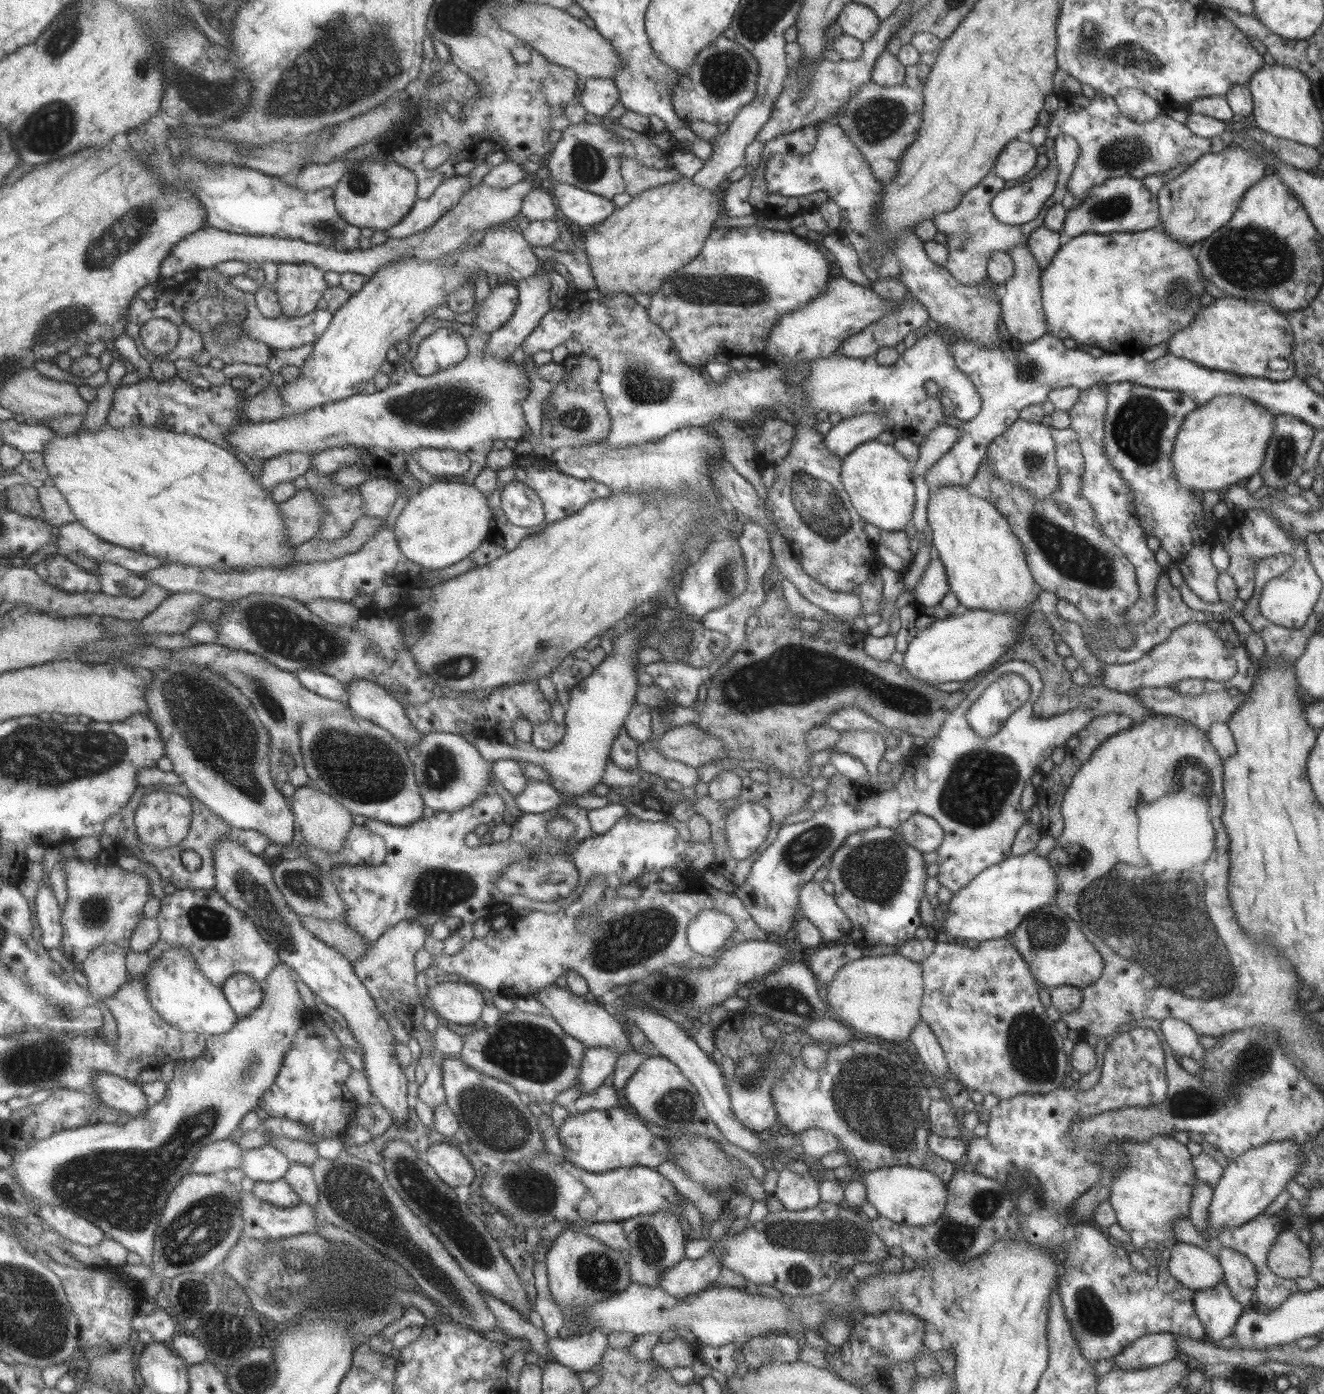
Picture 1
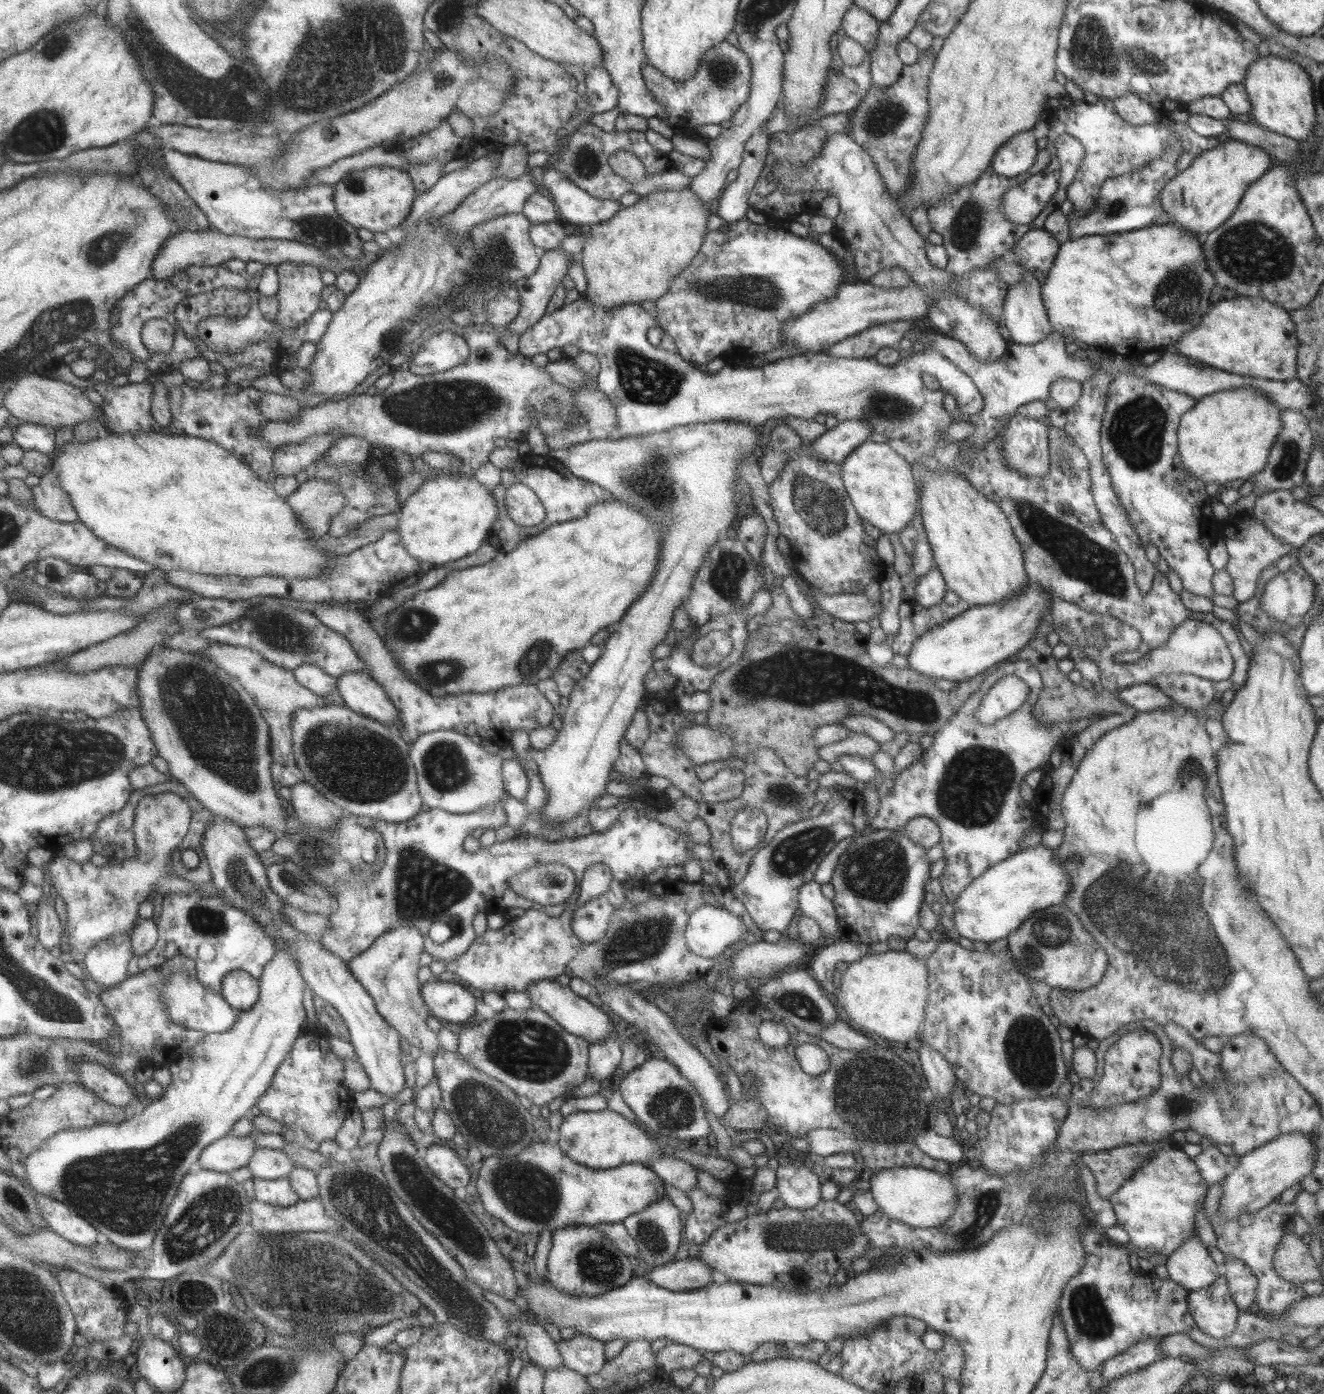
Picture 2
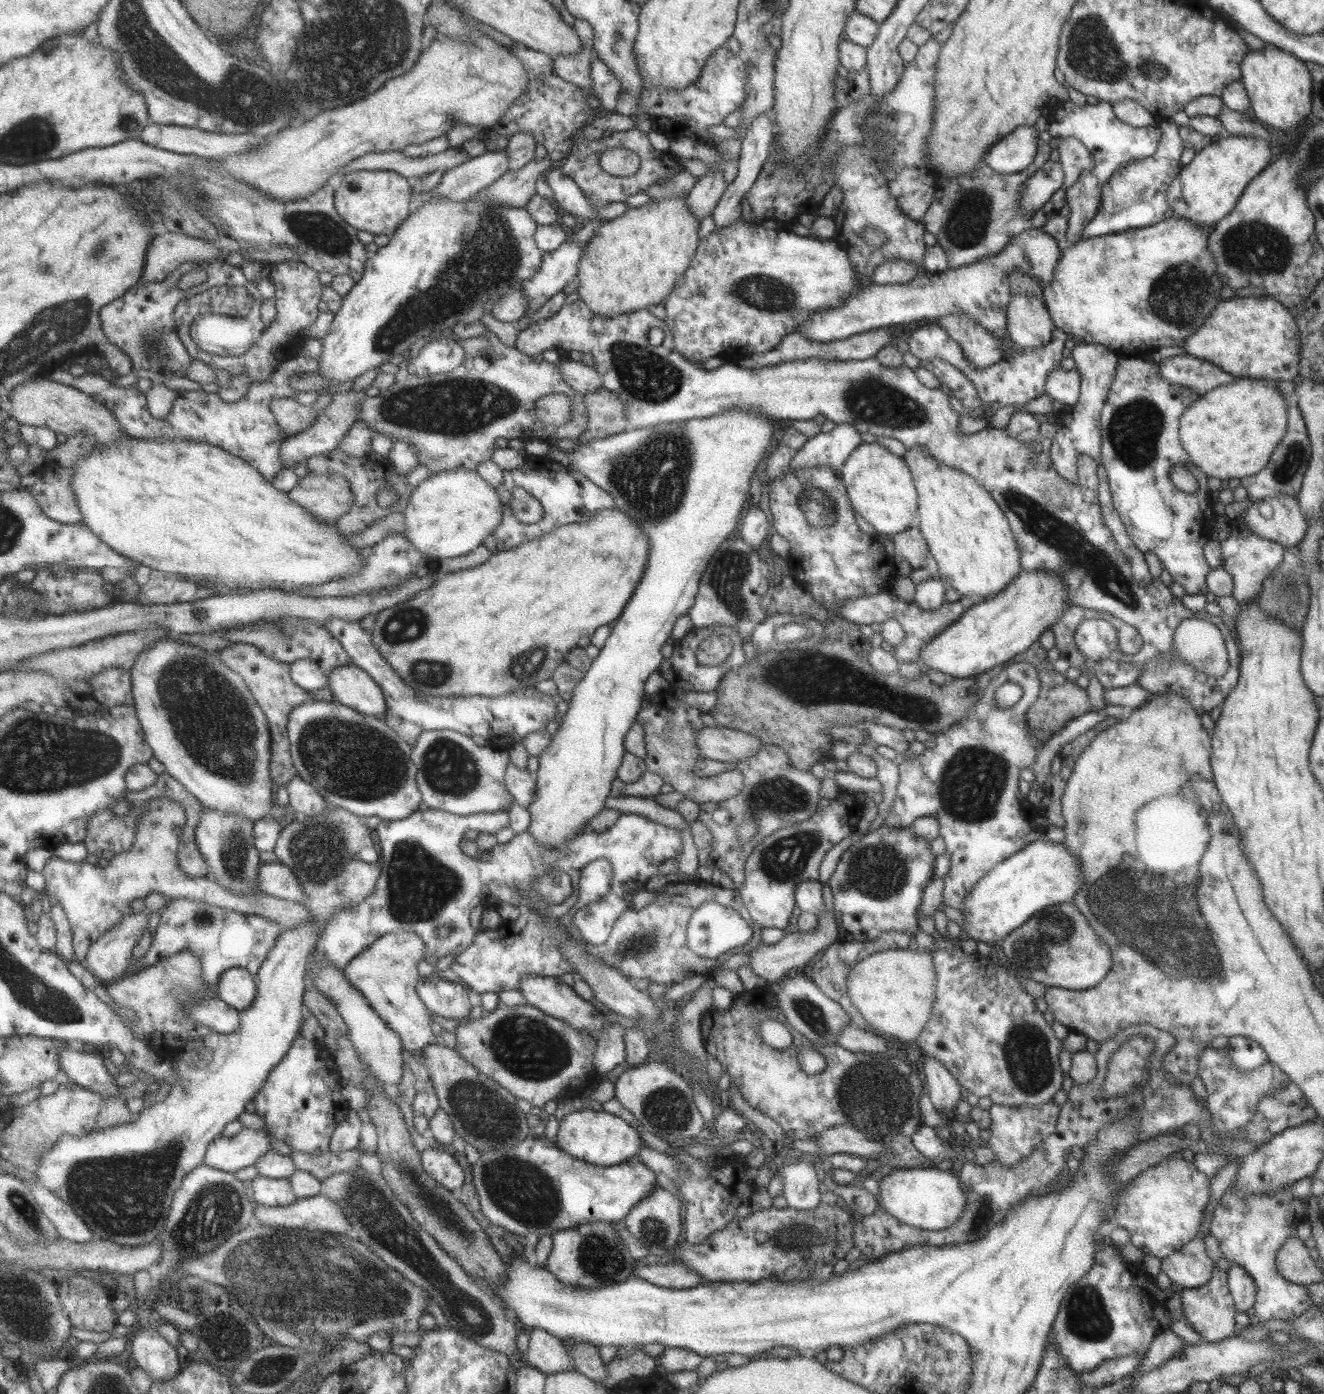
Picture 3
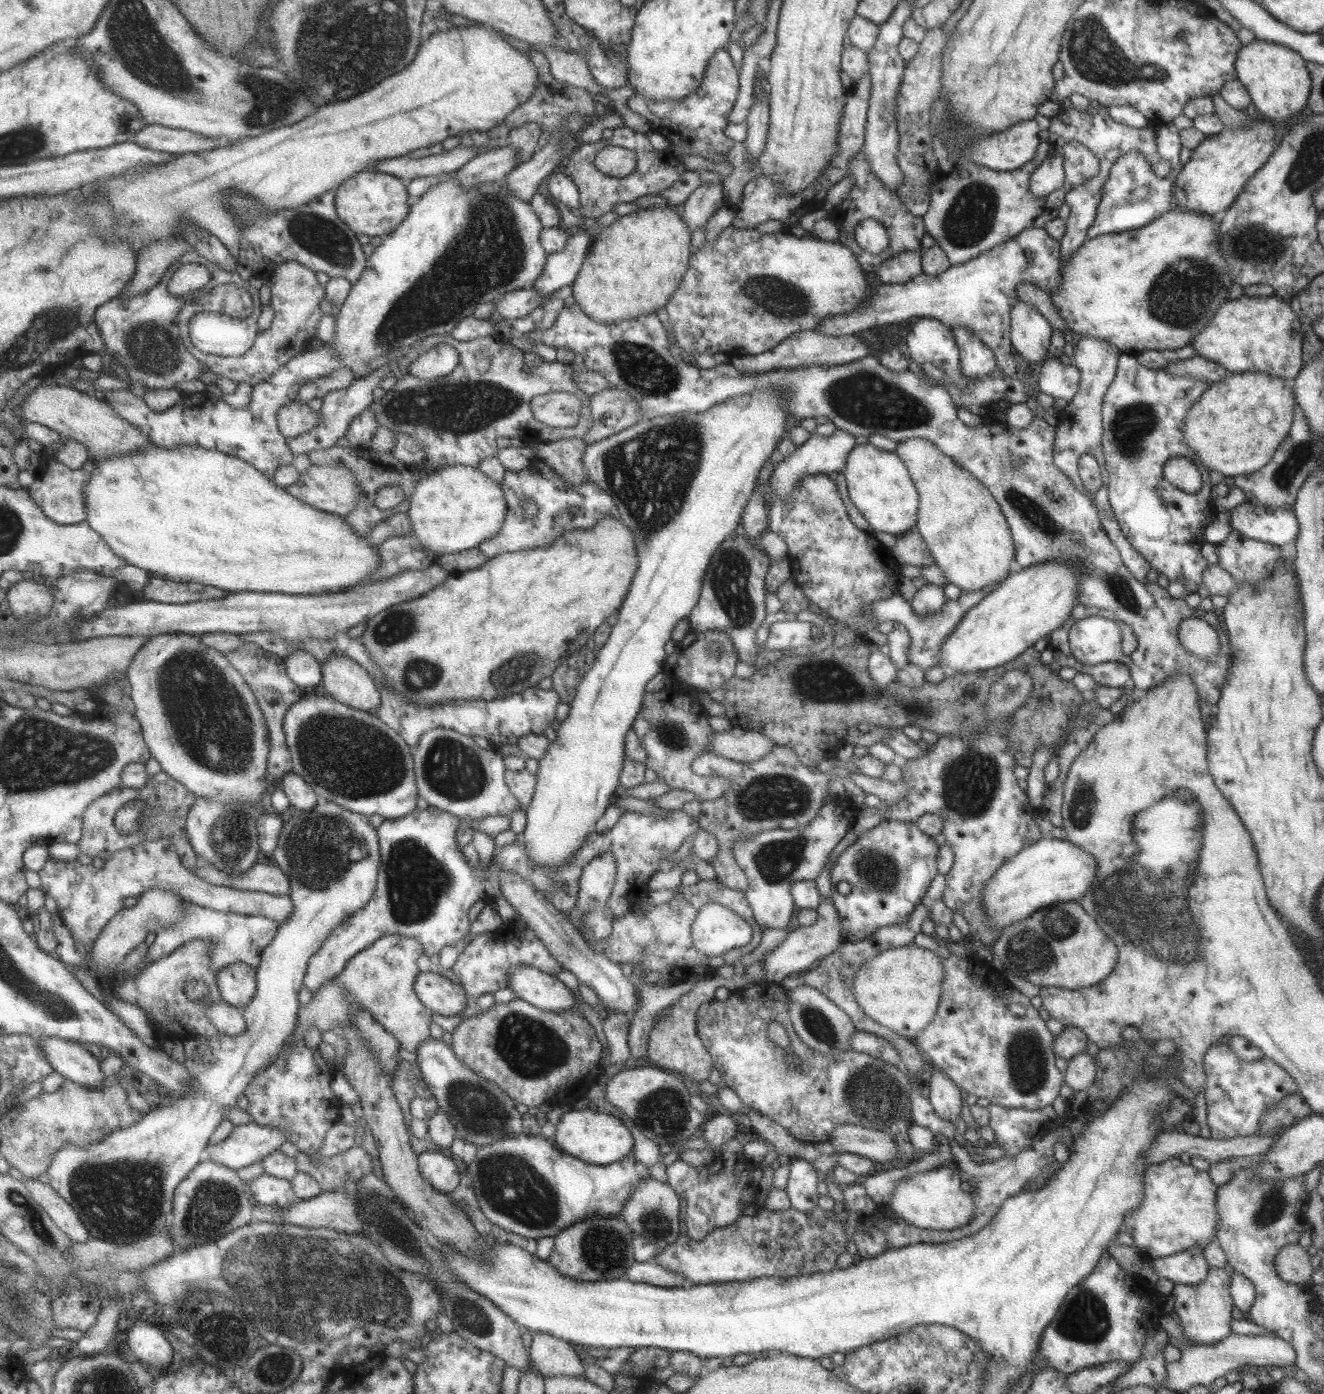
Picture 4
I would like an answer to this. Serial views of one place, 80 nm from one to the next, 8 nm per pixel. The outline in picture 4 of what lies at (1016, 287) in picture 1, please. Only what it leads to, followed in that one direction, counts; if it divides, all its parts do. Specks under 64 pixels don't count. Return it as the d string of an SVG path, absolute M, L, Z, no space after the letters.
M1017 299L1010 312L1010 343L1022 361L1028 364L1042 362L1052 332L1040 312Z

